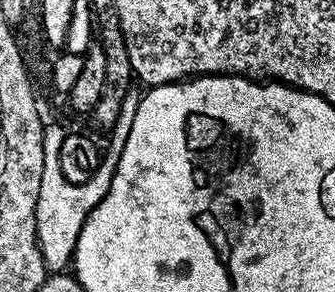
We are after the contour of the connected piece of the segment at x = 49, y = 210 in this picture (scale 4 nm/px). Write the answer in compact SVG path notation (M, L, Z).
M47 123L42 137L44 138L44 178L40 178L40 198L36 206L36 230L38 242L42 246L42 257L47 269L62 270L74 259L76 242L88 214L108 194L108 186L114 177L114 160L108 154L103 155L102 164L88 178L86 184L73 184L64 178L60 170L60 146L64 142L67 129L58 124Z

